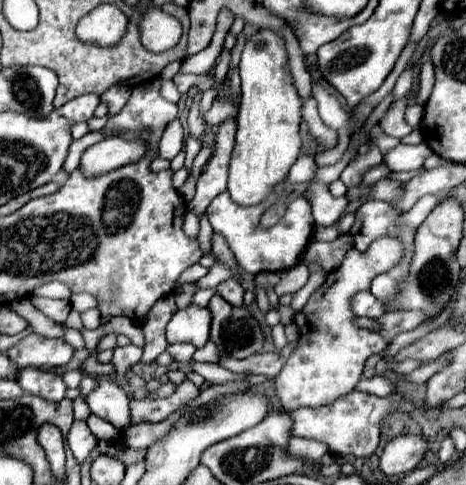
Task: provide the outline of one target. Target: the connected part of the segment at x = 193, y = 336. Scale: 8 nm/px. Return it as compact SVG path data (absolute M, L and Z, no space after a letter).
M188 305L186 309L178 309L168 323L166 339L168 343L192 343L196 349L200 349L208 341L210 321L212 315L208 307Z

